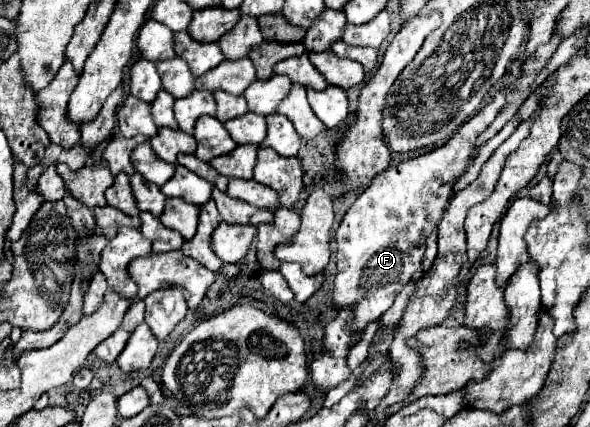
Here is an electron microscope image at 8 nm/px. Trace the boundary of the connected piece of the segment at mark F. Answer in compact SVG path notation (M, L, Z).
M513 84L503 86L495 94L493 102L489 102L469 122L465 122L459 132L441 148L435 148L423 156L411 158L377 174L343 216L343 222L335 234L337 276L333 300L337 308L355 304L351 330L355 330L357 336L369 322L377 320L393 304L395 296L421 268L425 242L439 224L445 206L449 206L455 182L463 176L463 172L471 166L471 160L477 156L479 134L485 132L487 126L497 118L511 90Z

